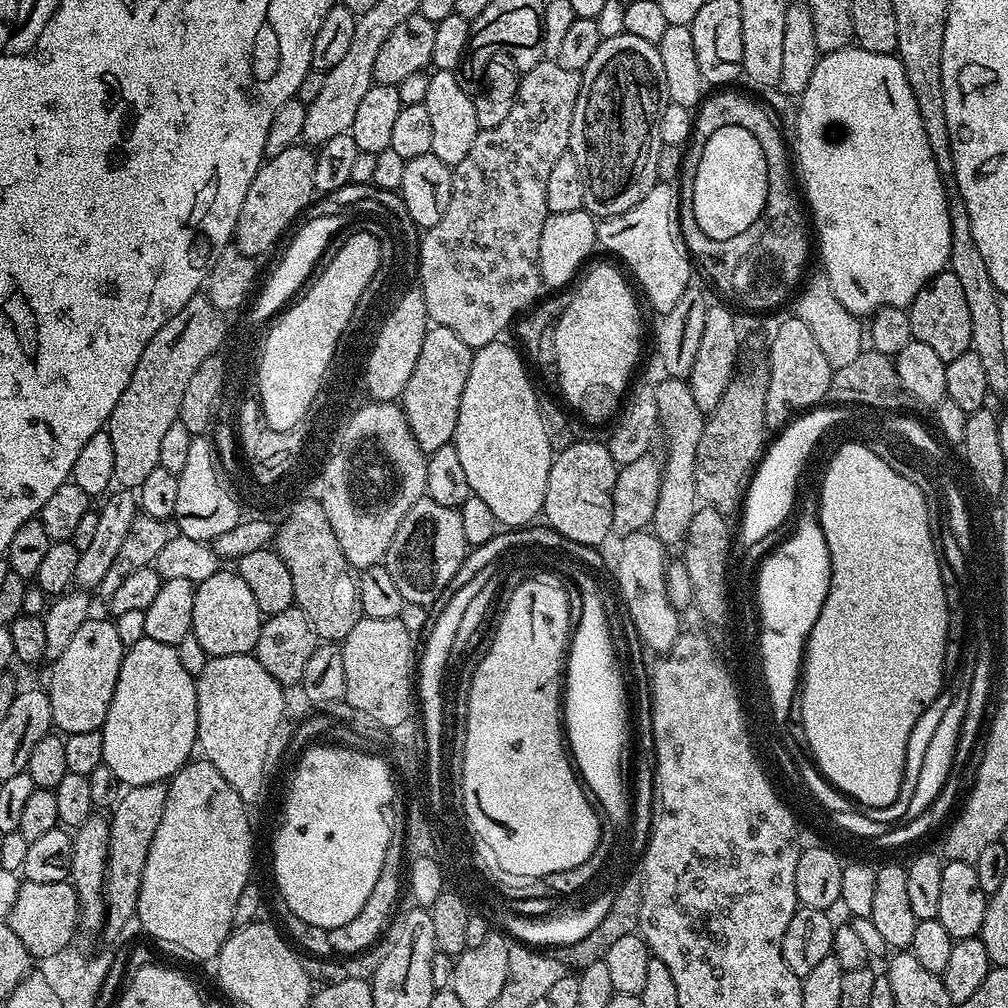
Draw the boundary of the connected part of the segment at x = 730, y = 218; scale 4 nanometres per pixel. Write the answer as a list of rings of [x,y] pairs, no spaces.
[[[725,126],[710,135],[694,181],[694,216],[710,238],[733,238],[765,215],[767,170],[759,142],[742,126]]]

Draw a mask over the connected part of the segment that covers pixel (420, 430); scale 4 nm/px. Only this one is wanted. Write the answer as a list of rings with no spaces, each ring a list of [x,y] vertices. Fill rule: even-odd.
[[[429,327],[426,342],[418,354],[418,363],[406,382],[402,397],[404,417],[414,434],[414,442],[425,452],[438,450],[438,446],[452,443],[458,422],[458,406],[462,406],[462,390],[466,390],[466,378],[470,378],[470,366],[474,349],[466,346],[454,330]]]

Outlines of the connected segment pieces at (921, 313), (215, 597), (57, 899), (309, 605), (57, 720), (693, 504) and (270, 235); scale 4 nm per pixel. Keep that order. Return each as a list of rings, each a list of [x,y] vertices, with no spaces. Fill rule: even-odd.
[[[942,271],[912,299],[907,309],[912,334],[918,342],[926,342],[945,362],[958,358],[958,354],[972,347],[970,338],[970,305],[958,278],[950,271]]]
[[[221,570],[210,574],[210,578],[196,585],[192,636],[198,638],[202,650],[206,650],[209,658],[230,654],[249,655],[258,642],[261,623],[258,602],[254,602],[254,594],[250,591],[250,586],[242,582],[239,572]]]
[[[24,880],[6,917],[10,930],[18,934],[18,942],[26,946],[29,956],[41,961],[64,951],[73,943],[80,922],[80,903],[68,880],[62,882],[30,882]]]
[[[300,504],[293,520],[277,527],[274,551],[286,562],[290,578],[294,578],[294,604],[306,614],[317,637],[324,642],[342,642],[362,615],[362,598],[358,594],[358,570],[342,554],[338,538],[326,514],[319,513],[316,504]]]
[[[89,618],[85,624],[78,626],[78,634],[70,638],[66,650],[62,650],[58,659],[50,664],[52,673],[48,676],[46,691],[50,698],[52,727],[57,733],[86,734],[103,729],[125,651],[111,619]]]
[[[664,378],[656,384],[656,397],[658,398],[658,414],[660,415],[660,426],[662,429],[662,444],[668,447],[668,453],[662,456],[662,467],[664,477],[662,478],[662,490],[658,490],[658,506],[654,506],[654,518],[650,530],[665,546],[683,545],[686,534],[690,530],[690,518],[694,518],[698,507],[696,494],[696,483],[694,482],[694,458],[698,454],[698,438],[702,438],[704,429],[705,413],[698,410],[694,402],[694,394],[690,394],[687,379]]]
[[[299,143],[282,150],[282,154],[267,157],[260,165],[258,174],[254,174],[254,182],[250,182],[250,190],[246,190],[246,202],[242,202],[242,214],[238,214],[236,223],[234,244],[242,254],[260,258],[263,252],[270,251],[279,242],[280,235],[288,227],[291,229],[303,217],[306,206],[317,195],[315,161],[316,152]]]

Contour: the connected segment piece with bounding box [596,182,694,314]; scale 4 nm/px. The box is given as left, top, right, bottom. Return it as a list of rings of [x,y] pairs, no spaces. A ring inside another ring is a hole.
[[[657,182],[650,190],[650,194],[646,194],[646,198],[642,198],[642,202],[638,202],[638,206],[634,206],[617,216],[605,216],[596,226],[597,245],[601,249],[604,247],[608,252],[617,252],[628,263],[629,269],[627,268],[627,271],[631,273],[634,280],[634,275],[636,275],[637,281],[635,280],[635,283],[638,285],[638,288],[638,283],[640,283],[641,288],[639,288],[639,291],[642,293],[642,296],[642,291],[644,291],[644,296],[648,299],[649,306],[656,311],[656,314],[674,310],[674,306],[678,303],[678,298],[682,298],[682,294],[686,294],[686,290],[693,283],[693,261],[687,252],[686,246],[683,244],[679,228],[679,204],[679,187],[669,187],[667,184]]]

